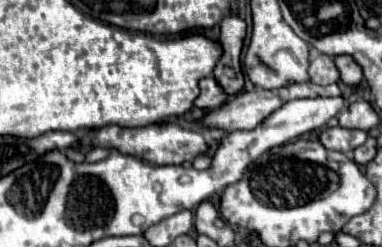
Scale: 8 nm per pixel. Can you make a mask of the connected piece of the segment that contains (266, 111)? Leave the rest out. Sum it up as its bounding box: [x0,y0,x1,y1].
[205,87,283,131]

